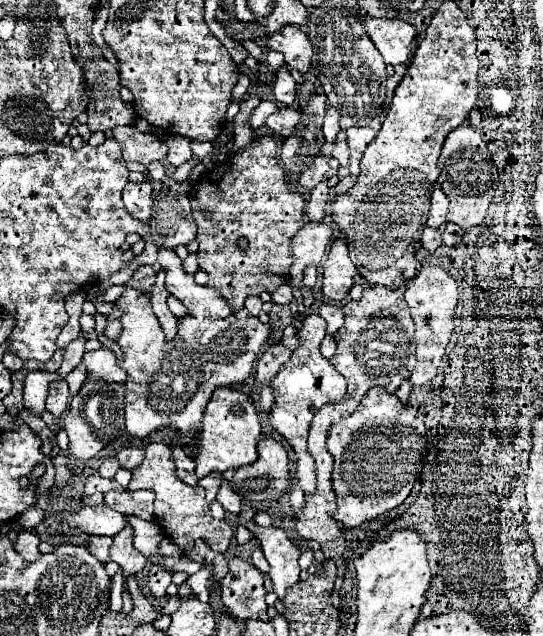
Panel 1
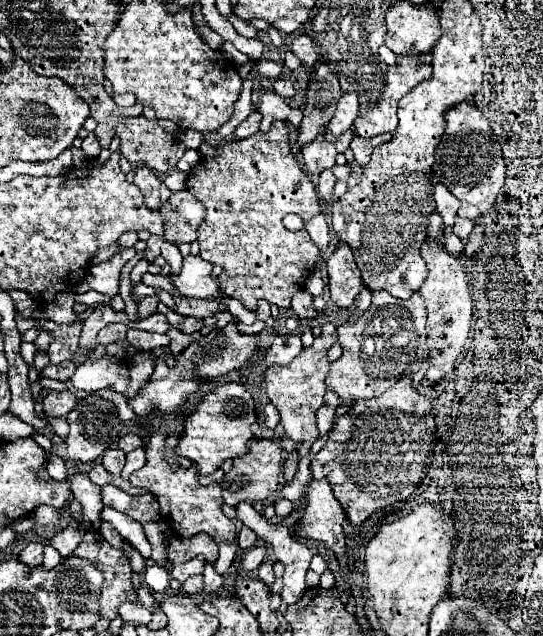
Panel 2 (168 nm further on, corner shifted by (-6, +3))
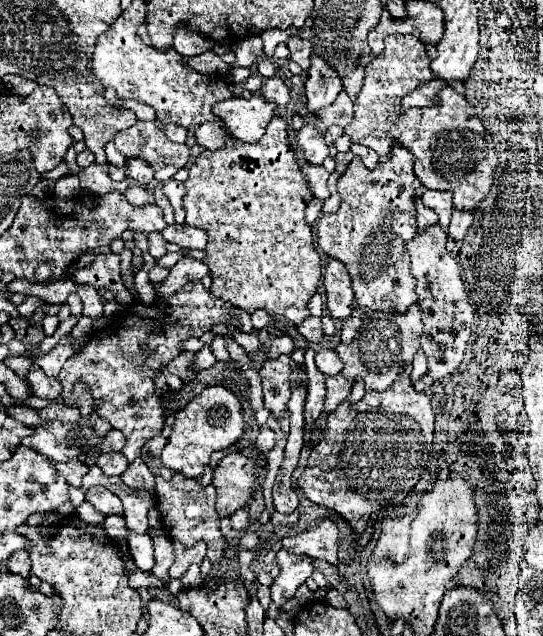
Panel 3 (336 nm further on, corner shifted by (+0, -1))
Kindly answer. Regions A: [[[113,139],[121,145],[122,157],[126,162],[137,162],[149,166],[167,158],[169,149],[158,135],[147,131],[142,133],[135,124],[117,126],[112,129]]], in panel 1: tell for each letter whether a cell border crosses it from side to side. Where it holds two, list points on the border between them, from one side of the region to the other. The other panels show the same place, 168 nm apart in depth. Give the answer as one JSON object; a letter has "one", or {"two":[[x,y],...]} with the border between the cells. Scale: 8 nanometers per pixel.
{"A":"one"}

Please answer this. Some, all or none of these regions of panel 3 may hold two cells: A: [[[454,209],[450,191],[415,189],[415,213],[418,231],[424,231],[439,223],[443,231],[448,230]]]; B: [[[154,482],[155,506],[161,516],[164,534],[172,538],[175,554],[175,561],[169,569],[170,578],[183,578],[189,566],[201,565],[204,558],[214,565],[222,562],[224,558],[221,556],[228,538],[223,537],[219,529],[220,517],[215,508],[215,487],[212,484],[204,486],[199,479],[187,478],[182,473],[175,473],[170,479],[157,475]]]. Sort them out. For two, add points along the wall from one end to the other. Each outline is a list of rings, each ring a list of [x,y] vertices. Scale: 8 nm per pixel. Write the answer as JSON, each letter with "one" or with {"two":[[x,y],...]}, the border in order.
{"A":{"two":[[424,192],[420,199],[436,214],[438,222]]},"B":{"two":[[172,541],[176,540],[184,544],[193,544],[201,540],[206,546],[206,557]]}}

